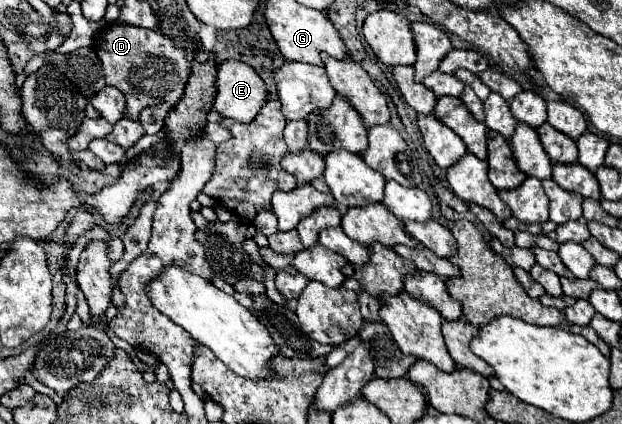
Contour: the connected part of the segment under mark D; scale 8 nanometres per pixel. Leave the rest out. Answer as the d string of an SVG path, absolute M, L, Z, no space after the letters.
M110 26L98 36L94 48L102 60L106 84L120 88L126 96L126 116L138 116L144 106L158 104L158 100L176 104L182 98L190 66L184 50L174 48L174 42L160 32L138 26Z

